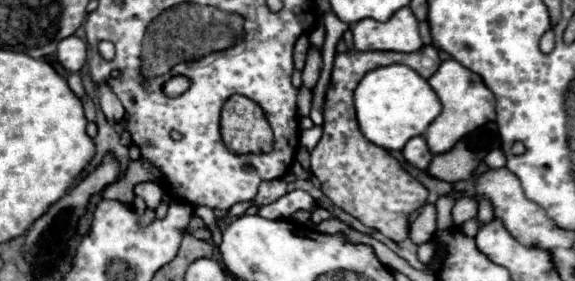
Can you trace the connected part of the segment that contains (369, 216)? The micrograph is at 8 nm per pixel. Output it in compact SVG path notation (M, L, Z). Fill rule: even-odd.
M422 46L418 52L410 52L410 54L402 54L402 52L344 52L344 54L336 54L332 80L330 80L330 88L326 92L326 104L324 104L324 134L322 134L320 142L316 144L316 148L310 152L310 170L320 180L322 192L338 208L346 210L348 214L358 218L368 228L380 230L384 236L388 236L396 242L408 238L408 216L426 204L428 190L418 180L414 180L384 148L378 148L376 144L368 142L362 136L358 122L356 122L356 110L354 110L352 96L354 96L354 90L356 90L358 82L362 80L362 76L374 68L390 66L390 64L404 64L428 80L438 70L440 62L442 60L440 60L438 50L434 46Z

